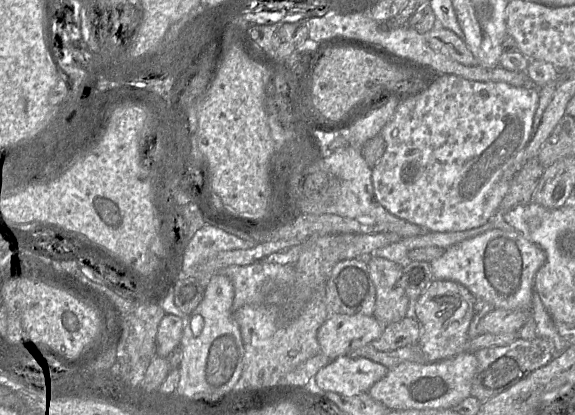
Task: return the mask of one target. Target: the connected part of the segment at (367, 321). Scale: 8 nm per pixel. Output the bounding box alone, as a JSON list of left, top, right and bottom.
[317,315,384,360]

